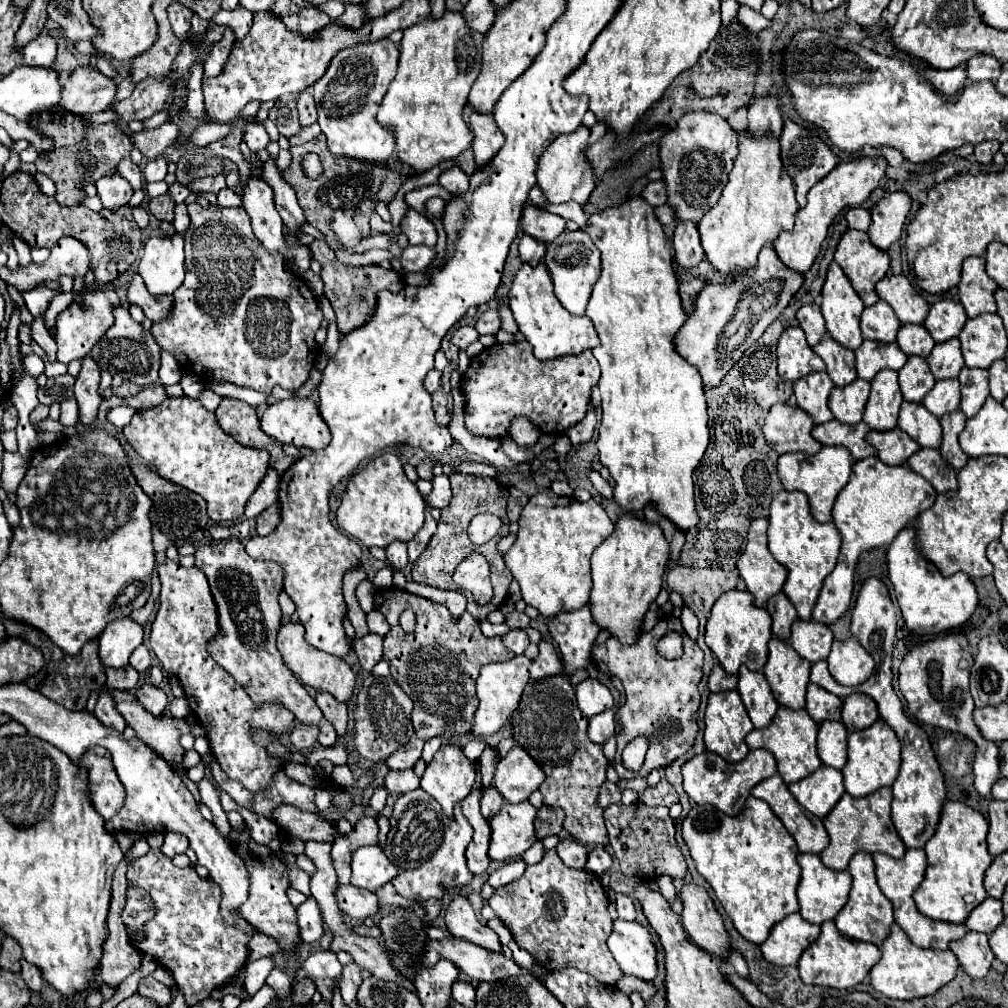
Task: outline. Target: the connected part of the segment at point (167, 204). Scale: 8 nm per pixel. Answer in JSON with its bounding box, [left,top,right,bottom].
[150,196,174,222]

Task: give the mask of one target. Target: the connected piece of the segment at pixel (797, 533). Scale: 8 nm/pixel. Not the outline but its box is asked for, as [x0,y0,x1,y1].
[768,492,840,620]

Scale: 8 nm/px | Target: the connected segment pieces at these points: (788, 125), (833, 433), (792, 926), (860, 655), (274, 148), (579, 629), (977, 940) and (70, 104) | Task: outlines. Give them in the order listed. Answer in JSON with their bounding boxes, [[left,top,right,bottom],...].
[[780,120,838,208],[812,420,876,460],[760,912,820,966],[826,638,874,686],[264,142,308,248],[548,606,600,676],[950,932,994,978],[60,66,116,114]]

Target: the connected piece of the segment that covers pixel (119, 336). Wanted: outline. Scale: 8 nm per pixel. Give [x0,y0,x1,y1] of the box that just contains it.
[90,306,160,386]

